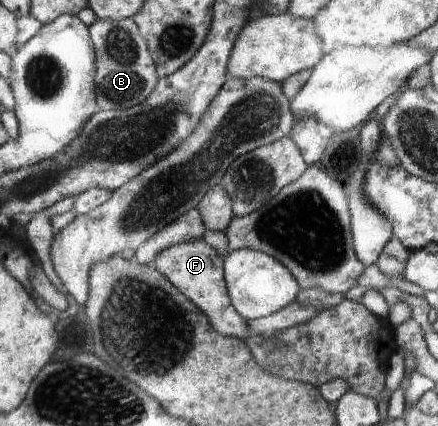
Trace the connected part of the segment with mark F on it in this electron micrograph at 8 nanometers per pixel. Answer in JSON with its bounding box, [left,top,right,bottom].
[153,238,249,340]

